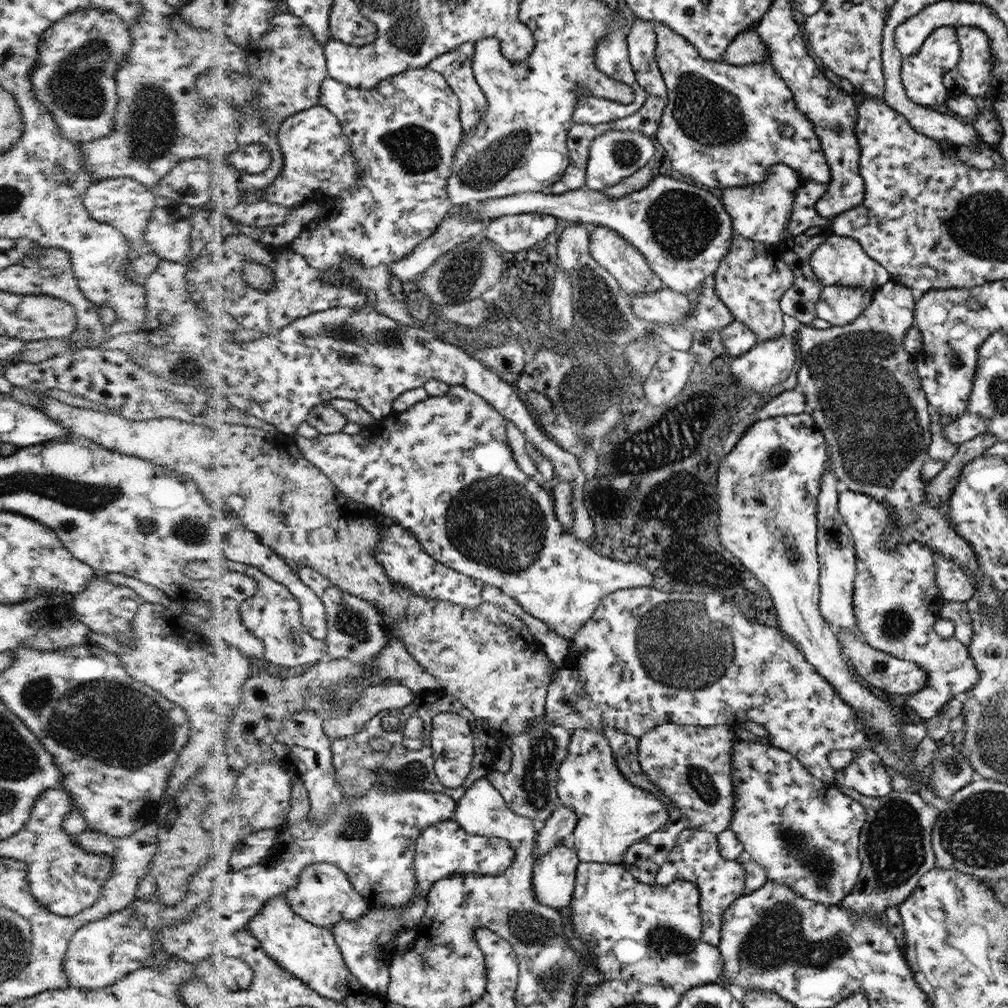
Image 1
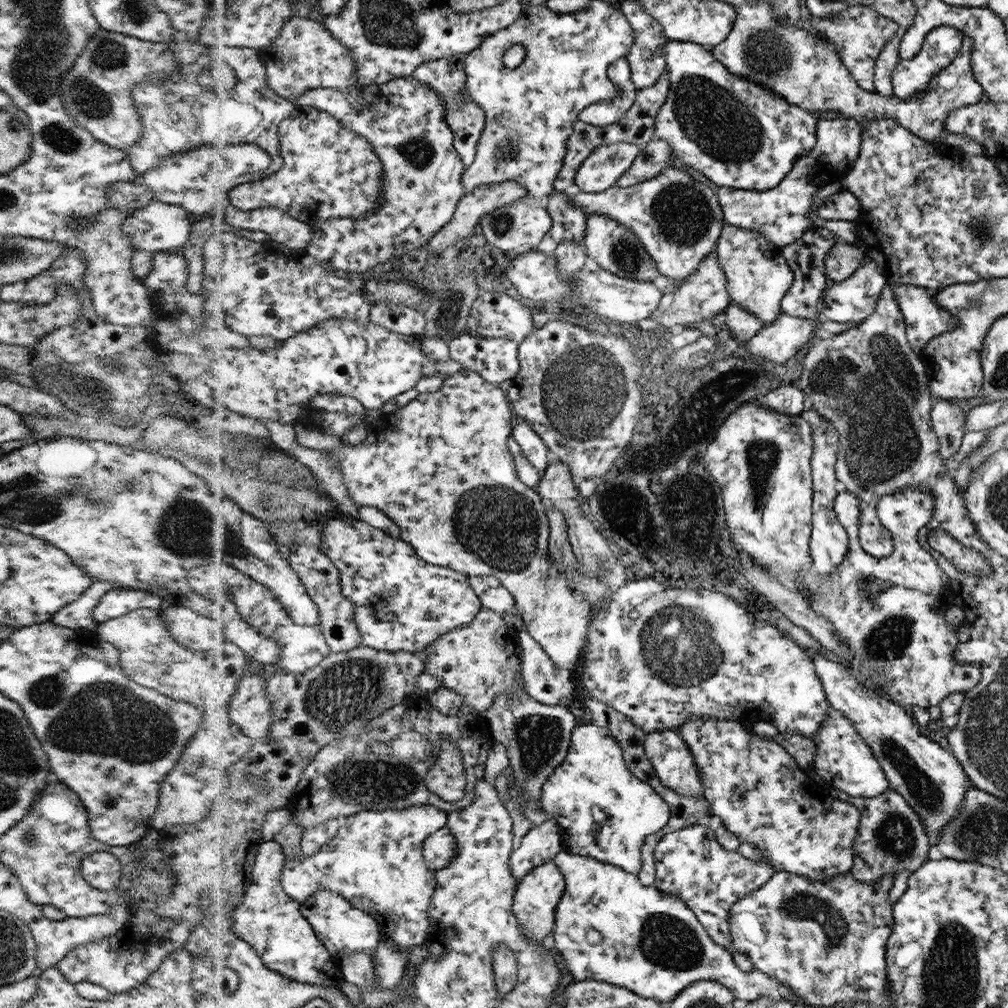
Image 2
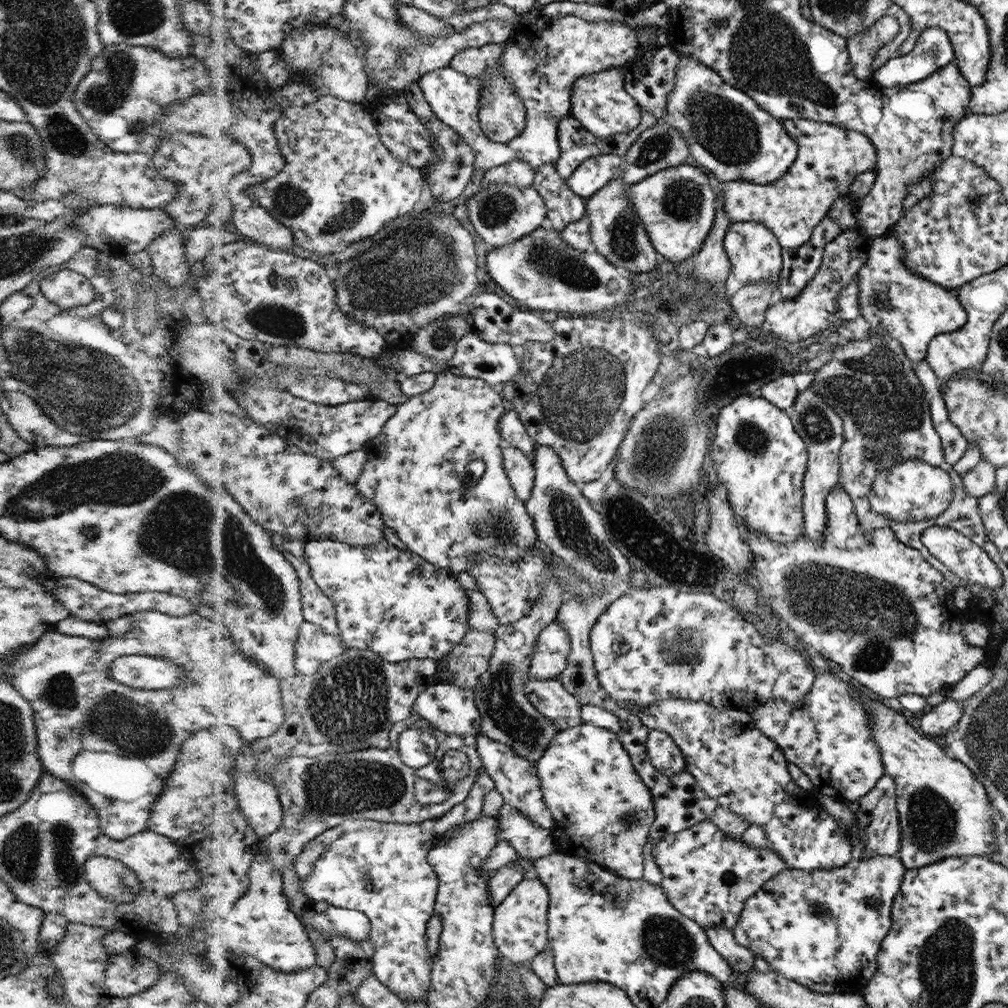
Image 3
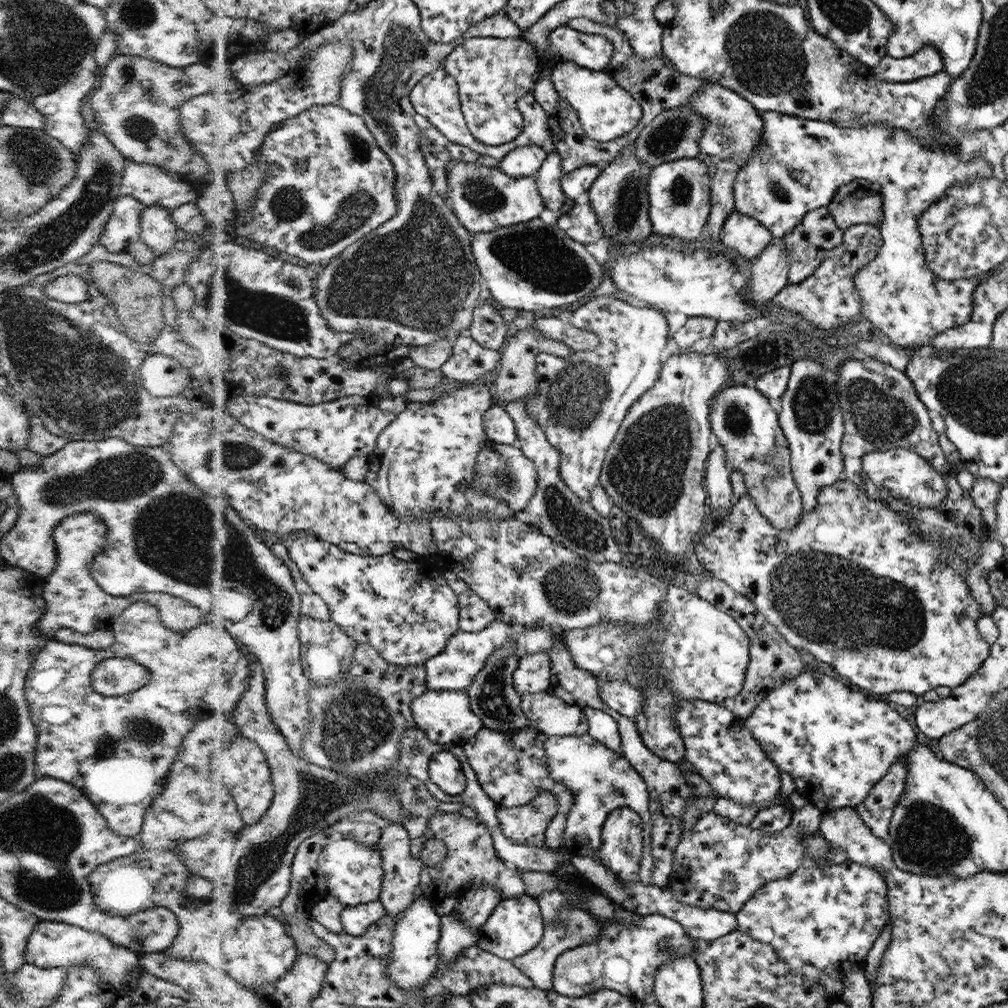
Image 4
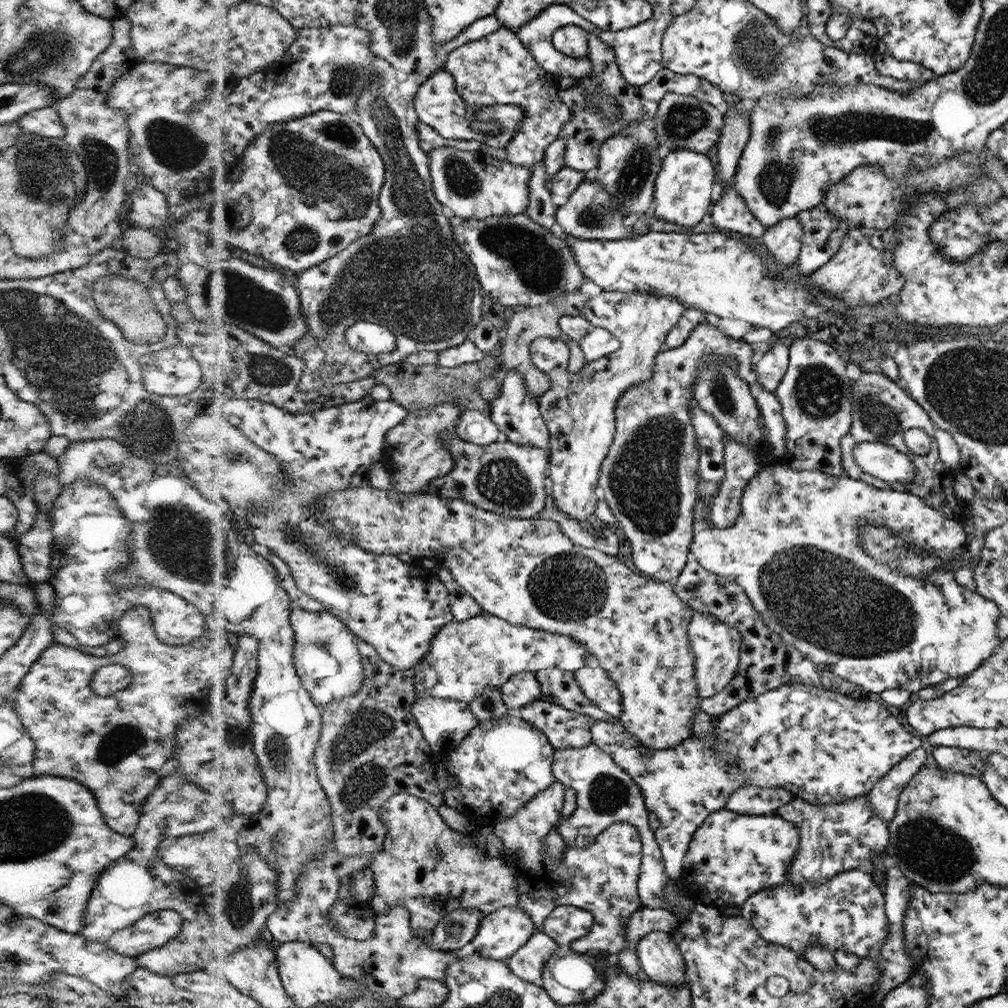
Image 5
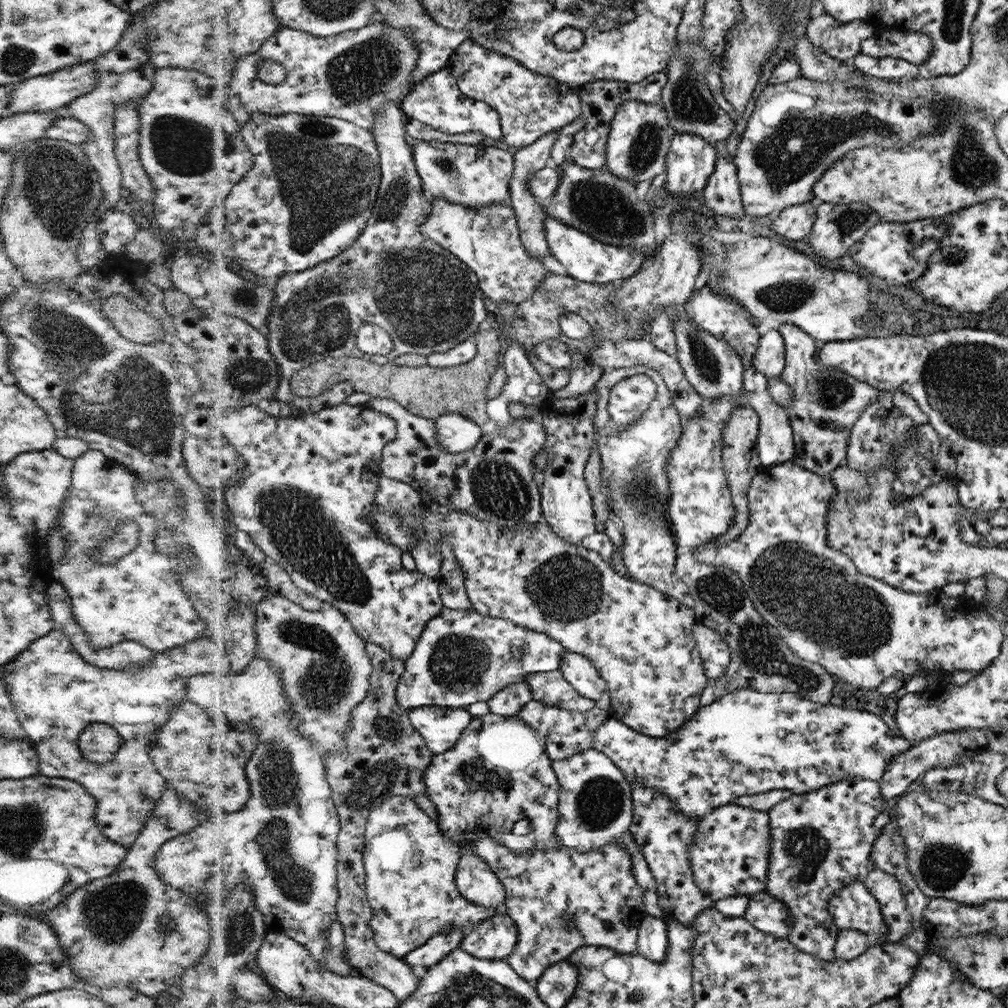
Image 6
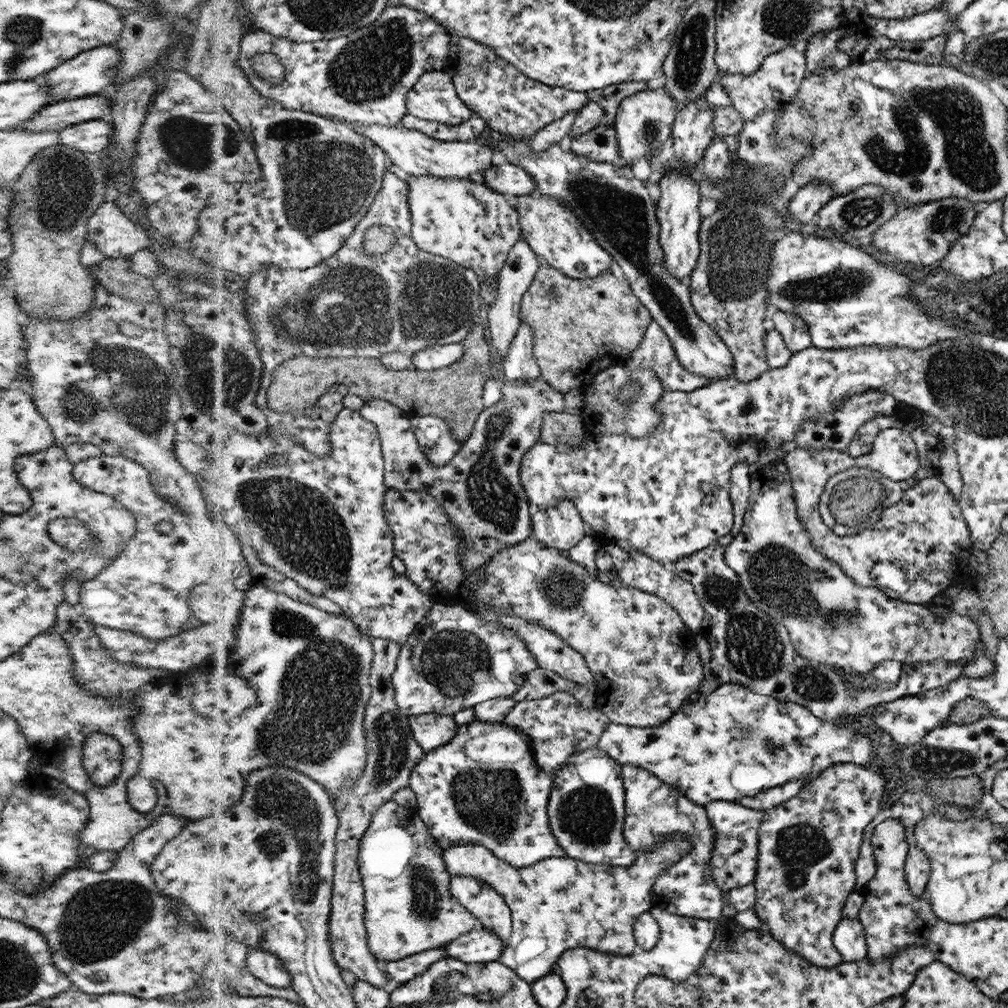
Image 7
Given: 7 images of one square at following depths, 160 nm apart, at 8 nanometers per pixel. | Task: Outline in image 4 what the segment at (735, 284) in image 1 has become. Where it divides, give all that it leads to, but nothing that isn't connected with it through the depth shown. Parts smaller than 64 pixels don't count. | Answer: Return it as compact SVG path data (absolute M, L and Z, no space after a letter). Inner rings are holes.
M733 209L721 225L719 239L743 258L754 260L772 242L772 234L754 218Z

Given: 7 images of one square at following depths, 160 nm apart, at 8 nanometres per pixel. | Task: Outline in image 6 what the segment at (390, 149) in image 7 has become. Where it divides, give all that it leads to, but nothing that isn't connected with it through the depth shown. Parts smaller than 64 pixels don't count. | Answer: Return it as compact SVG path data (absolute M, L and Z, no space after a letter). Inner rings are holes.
M410 138L416 167L424 183L424 193L429 200L441 197L466 207L484 207L489 203L507 203L508 184L512 177L512 151L493 146L453 144L438 140Z

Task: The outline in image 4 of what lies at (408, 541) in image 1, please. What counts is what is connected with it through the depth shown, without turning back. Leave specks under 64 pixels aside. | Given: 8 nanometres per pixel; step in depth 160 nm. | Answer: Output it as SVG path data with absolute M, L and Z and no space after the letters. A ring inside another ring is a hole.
M298 532L286 537L277 534L277 537L280 544L289 549L289 556L301 569L313 592L327 602L332 620L359 644L374 646L391 664L402 667L423 665L433 656L440 655L447 648L449 639L460 630L460 601L443 574L425 571L415 560L400 560L393 553L383 556L351 554L338 545L312 537L310 532Z

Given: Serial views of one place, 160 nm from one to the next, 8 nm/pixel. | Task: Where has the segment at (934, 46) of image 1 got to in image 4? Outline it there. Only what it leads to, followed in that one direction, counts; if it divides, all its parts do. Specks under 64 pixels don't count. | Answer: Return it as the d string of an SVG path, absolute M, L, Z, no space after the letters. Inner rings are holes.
M926 44L915 55L906 58L897 59L887 55L871 70L879 80L907 83L942 72L944 62L936 48Z

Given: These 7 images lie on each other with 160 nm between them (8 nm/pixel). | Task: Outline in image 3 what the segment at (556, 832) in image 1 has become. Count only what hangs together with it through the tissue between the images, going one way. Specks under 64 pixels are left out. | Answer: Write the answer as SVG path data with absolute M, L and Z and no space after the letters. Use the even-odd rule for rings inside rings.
M517 856L517 862L513 865L500 867L491 873L486 884L486 892L491 896L491 903L495 906L499 905L511 889L531 870L533 870L532 861Z

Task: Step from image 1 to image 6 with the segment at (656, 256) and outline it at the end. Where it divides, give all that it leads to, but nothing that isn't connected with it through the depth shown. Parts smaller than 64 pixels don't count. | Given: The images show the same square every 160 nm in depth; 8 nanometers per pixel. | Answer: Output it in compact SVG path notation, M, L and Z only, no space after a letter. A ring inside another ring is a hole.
M675 133L672 136L672 143L668 146L668 154L665 157L665 168L662 176L664 188L667 190L667 197L673 196L675 200L692 198L692 192L699 192L705 188L708 176L715 170L715 150L713 143L695 136L695 134Z

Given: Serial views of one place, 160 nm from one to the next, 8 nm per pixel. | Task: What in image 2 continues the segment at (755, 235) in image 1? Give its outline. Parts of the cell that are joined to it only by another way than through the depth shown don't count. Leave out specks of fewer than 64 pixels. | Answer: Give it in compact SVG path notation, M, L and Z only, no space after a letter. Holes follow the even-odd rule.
M855 119L817 120L816 146L793 163L792 170L773 188L764 191L718 187L717 196L727 225L760 232L778 247L791 244L812 226L808 217L811 198L826 182L841 182L860 154L861 126Z

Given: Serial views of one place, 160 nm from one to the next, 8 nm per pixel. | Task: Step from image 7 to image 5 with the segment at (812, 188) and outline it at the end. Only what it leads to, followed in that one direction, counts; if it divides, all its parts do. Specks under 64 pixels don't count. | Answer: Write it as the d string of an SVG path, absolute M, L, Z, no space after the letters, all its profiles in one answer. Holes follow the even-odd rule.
M791 217L781 219L773 227L766 227L760 236L761 244L764 243L765 250L769 252L769 260L773 264L772 269L779 273L784 266L791 264L798 257L803 229L799 219Z

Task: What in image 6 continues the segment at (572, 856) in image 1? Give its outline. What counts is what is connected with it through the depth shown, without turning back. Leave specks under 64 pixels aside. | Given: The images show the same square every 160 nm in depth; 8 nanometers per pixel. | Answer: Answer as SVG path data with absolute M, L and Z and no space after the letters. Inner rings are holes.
M493 914L461 939L460 948L465 953L483 960L506 960L515 950L519 929L506 914Z

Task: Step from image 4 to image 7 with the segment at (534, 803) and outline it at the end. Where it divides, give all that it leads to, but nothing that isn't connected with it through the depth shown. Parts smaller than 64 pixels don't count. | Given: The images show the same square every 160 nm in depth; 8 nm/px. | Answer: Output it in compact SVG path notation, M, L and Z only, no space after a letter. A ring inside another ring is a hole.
M671 833L668 839L664 840L663 846L641 854L639 864L632 868L601 863L589 864L567 855L543 859L528 867L515 868L484 845L464 842L444 849L444 861L452 876L472 876L490 886L503 899L510 910L511 932L504 943L505 948L501 952L499 962L516 972L521 980L533 984L553 972L560 954L569 949L587 948L617 956L629 956L637 951L632 928L637 916L651 907L650 890L653 881L666 866L685 856L691 847L690 840L679 833Z

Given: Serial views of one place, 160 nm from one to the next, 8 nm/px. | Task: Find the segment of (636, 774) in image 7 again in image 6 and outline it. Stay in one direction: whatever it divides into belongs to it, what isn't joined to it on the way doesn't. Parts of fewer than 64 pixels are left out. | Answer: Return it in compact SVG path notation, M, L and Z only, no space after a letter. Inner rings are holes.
M630 779L632 785L633 823L632 836L639 843L641 851L653 872L659 905L678 923L690 926L697 914L706 908L714 908L714 902L694 883L688 847L691 846L698 821L687 818L676 809L676 804L654 788L643 786Z

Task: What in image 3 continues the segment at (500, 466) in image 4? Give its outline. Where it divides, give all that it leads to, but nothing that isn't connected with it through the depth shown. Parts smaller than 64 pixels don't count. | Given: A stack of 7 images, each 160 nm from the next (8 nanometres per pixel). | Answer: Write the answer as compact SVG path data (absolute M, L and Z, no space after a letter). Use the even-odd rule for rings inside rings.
M502 443L503 466L517 498L527 500L534 484L532 461L518 448Z

